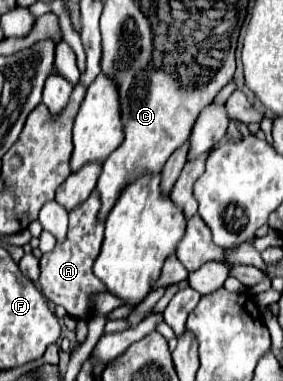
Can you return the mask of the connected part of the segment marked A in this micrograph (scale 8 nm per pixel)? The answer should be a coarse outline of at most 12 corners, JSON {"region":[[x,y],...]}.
{"region":[[100,194],[70,212],[66,240],[40,260],[40,290],[76,320],[106,292],[92,264]]}

